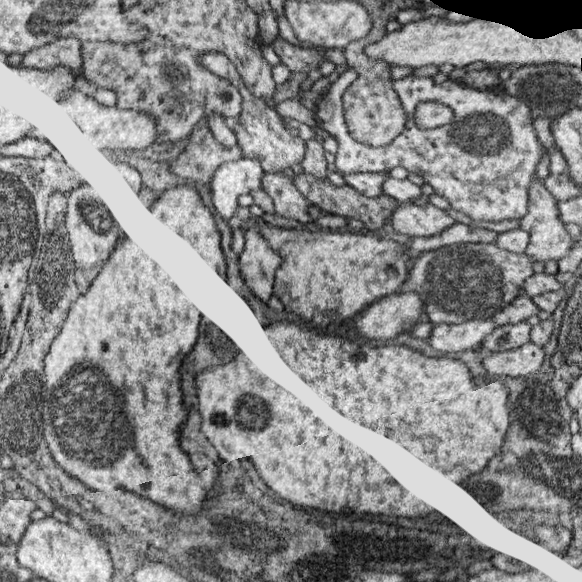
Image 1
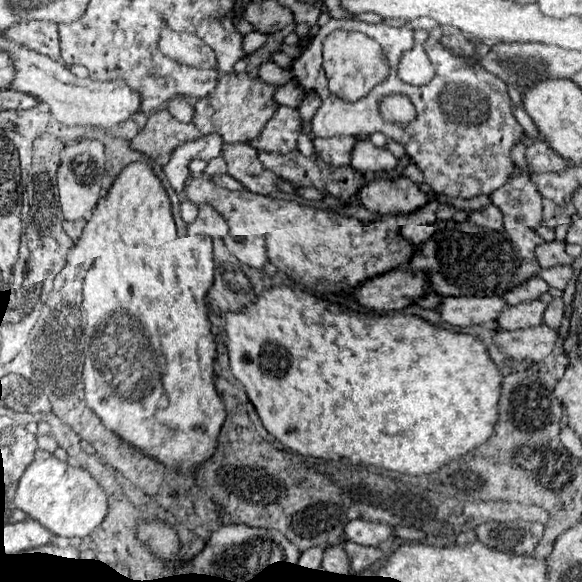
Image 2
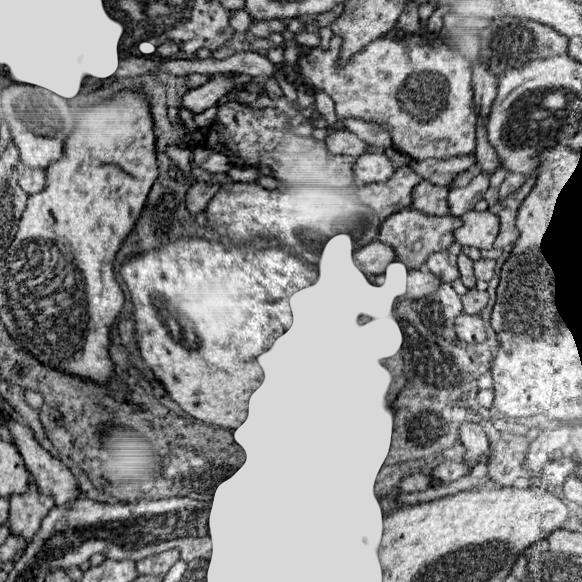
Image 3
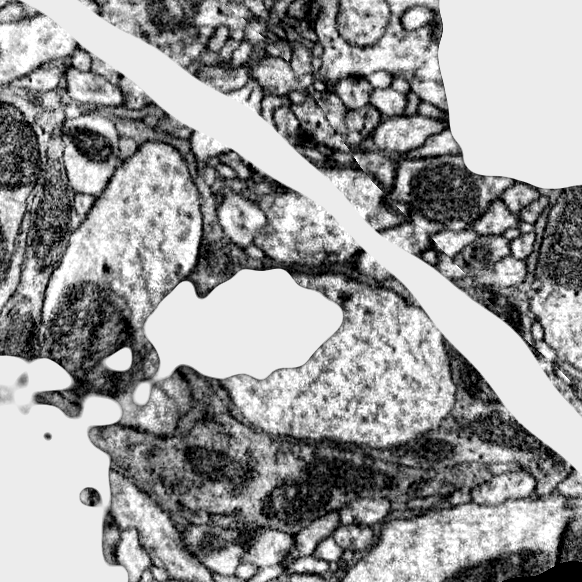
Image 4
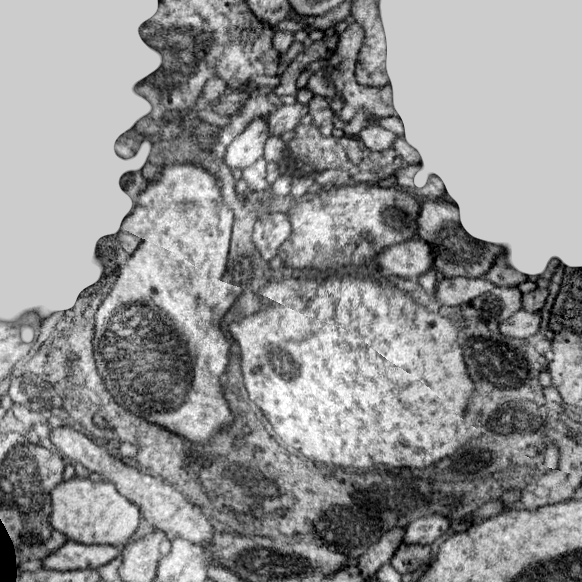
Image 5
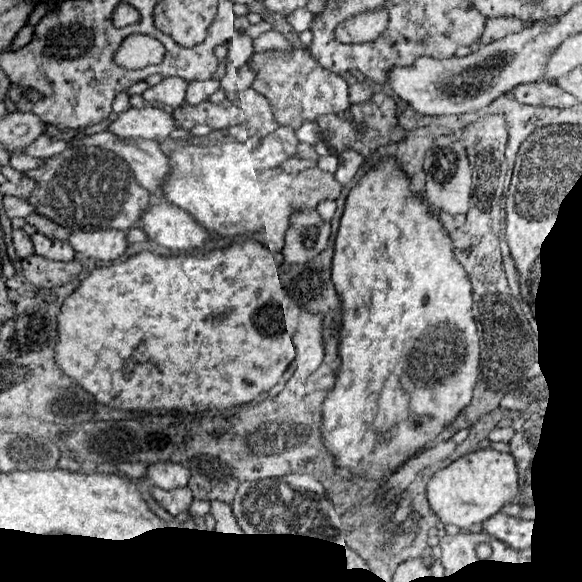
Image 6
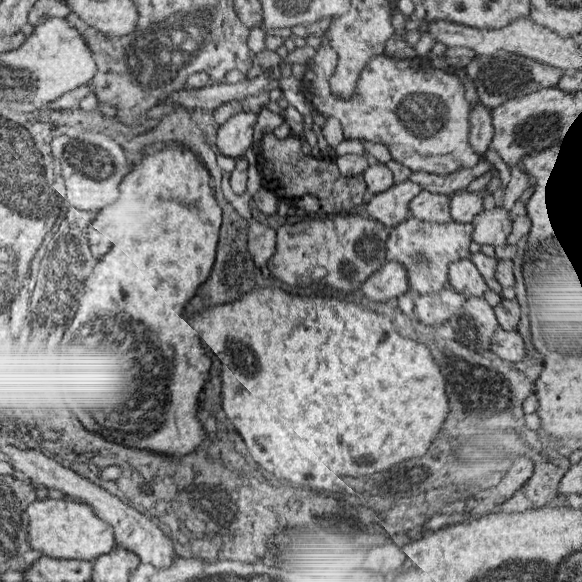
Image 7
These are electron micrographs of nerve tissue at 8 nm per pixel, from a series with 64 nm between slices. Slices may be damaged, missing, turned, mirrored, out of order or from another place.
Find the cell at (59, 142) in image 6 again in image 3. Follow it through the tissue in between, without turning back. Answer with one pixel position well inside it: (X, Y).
(463, 200)

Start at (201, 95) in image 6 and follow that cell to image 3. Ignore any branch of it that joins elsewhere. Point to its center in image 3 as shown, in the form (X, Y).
(344, 143)

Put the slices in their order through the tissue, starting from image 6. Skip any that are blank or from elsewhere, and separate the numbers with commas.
6, 2, 1, 4, 5, 7, 3

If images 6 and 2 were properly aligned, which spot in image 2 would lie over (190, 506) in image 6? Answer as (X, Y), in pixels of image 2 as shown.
(340, 559)

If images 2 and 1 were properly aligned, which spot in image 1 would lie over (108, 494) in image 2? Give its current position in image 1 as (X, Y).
(114, 549)

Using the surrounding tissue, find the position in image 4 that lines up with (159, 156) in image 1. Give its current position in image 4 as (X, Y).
(135, 116)

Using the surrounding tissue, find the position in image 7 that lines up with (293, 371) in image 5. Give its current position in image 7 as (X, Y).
(261, 371)

